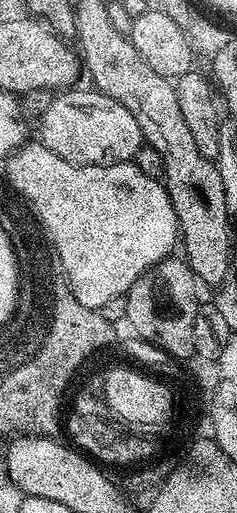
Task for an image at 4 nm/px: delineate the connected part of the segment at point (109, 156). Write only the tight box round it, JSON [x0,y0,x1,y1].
[38,87,145,165]

